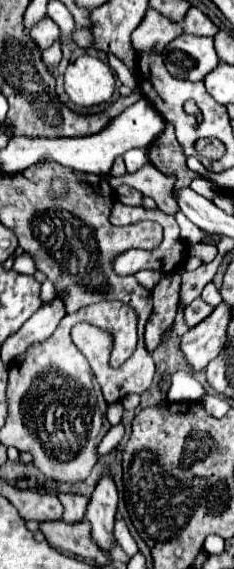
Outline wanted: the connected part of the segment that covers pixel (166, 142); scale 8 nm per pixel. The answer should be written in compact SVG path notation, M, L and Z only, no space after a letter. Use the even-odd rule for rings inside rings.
M169 124L163 130L163 134L153 142L153 146L149 146L149 160L159 172L163 172L167 176L169 174L177 176L175 188L189 186L191 180L199 176L199 174L195 174L187 168L183 148L181 148L181 144L177 142L177 138L173 134L173 126L169 126Z

